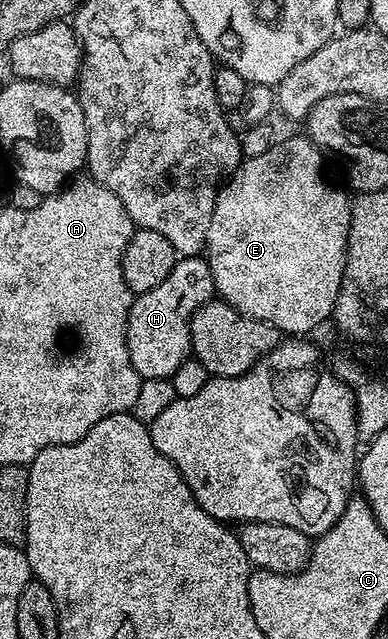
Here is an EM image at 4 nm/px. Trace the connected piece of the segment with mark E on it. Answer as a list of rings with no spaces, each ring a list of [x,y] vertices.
[[[295,133],[291,139],[282,141],[260,156],[244,158],[239,164],[239,168],[231,174],[231,178],[224,182],[219,189],[219,196],[213,205],[213,221],[209,221],[209,233],[207,234],[207,246],[205,248],[205,258],[207,264],[211,266],[213,281],[218,298],[229,304],[233,309],[237,309],[243,315],[253,317],[257,321],[265,321],[273,325],[284,336],[287,337],[307,337],[310,331],[315,331],[323,322],[330,320],[335,314],[335,302],[337,293],[341,289],[341,277],[345,273],[347,264],[347,238],[349,237],[349,225],[351,224],[351,199],[348,192],[342,186],[334,187],[327,180],[327,175],[323,172],[324,152],[320,151],[306,134]]]

